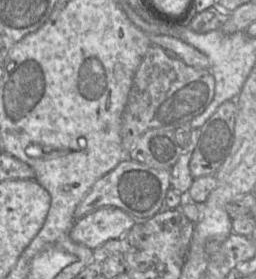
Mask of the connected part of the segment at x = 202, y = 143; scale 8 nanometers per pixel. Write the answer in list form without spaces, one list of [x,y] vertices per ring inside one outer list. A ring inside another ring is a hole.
[[[236,100],[223,102],[213,115],[199,128],[199,137],[192,152],[189,167],[194,179],[215,175],[230,152],[234,140]]]

